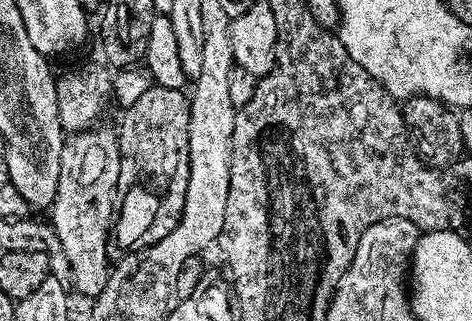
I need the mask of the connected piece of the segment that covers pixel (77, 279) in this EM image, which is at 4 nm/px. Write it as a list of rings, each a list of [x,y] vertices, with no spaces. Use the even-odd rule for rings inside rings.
[[[101,126],[71,133],[63,141],[58,191],[54,197],[53,206],[48,210],[49,221],[54,227],[56,236],[60,236],[60,244],[64,244],[64,253],[68,256],[70,282],[87,300],[93,300],[100,296],[100,292],[108,282],[112,258],[106,255],[106,245],[109,247],[112,242],[112,223],[116,218],[116,195],[120,180],[118,135],[111,127],[109,130],[108,127]]]

